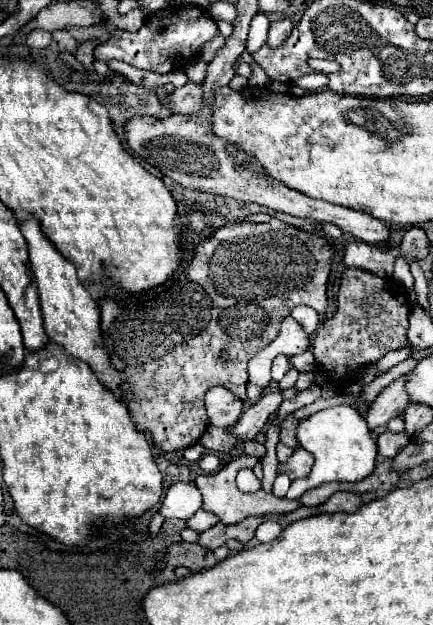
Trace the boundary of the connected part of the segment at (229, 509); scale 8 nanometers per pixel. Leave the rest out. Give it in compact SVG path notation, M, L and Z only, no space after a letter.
M240 456L236 458L234 462L226 464L222 470L214 472L214 474L200 474L194 484L196 488L200 490L202 494L202 510L208 510L212 514L216 514L220 518L222 524L236 524L236 522L242 522L244 518L250 518L250 516L264 516L264 514L286 514L286 512L294 512L298 510L302 504L298 500L286 500L286 498L276 498L274 494L266 494L266 492L252 492L252 494L246 494L246 492L240 492L238 486L236 486L236 474L238 474L238 468L242 466L252 466L256 458L252 456Z

